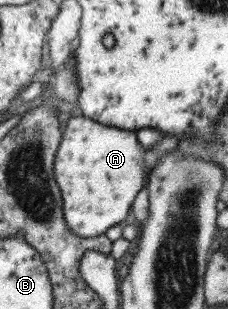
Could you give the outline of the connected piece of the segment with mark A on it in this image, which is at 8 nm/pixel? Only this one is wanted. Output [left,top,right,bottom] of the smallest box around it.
[54,116,177,238]

